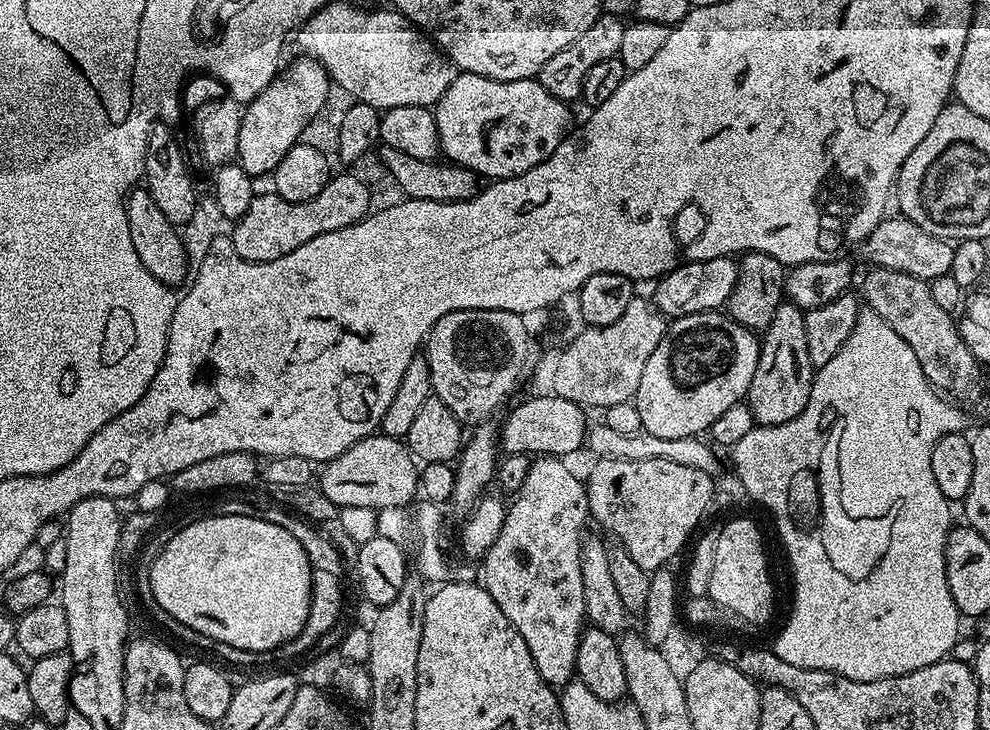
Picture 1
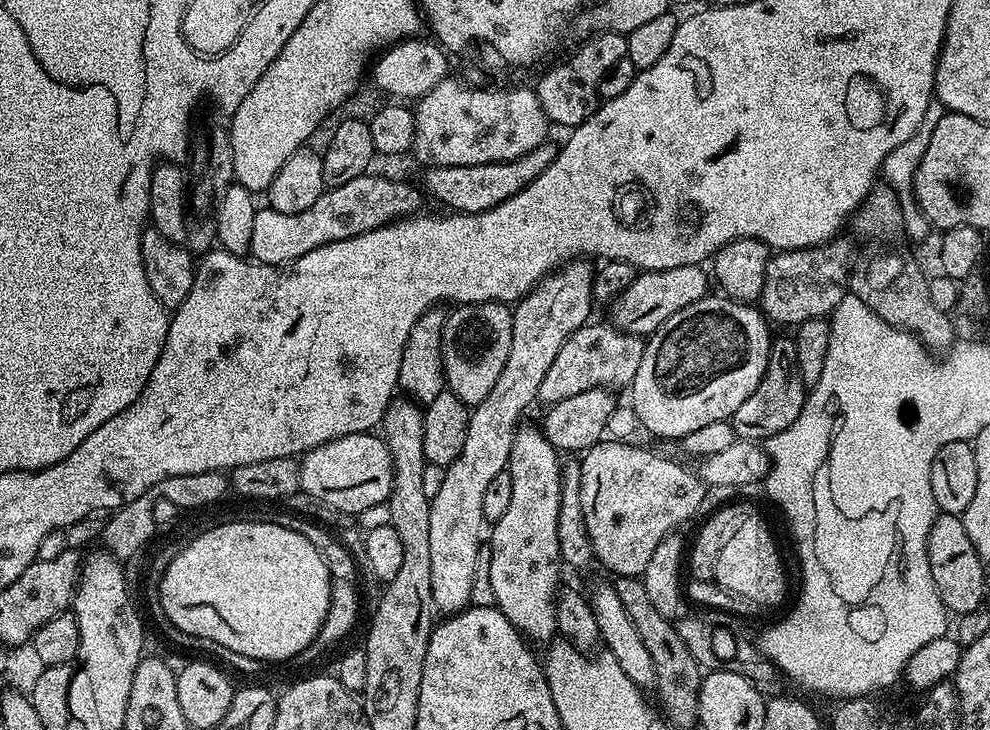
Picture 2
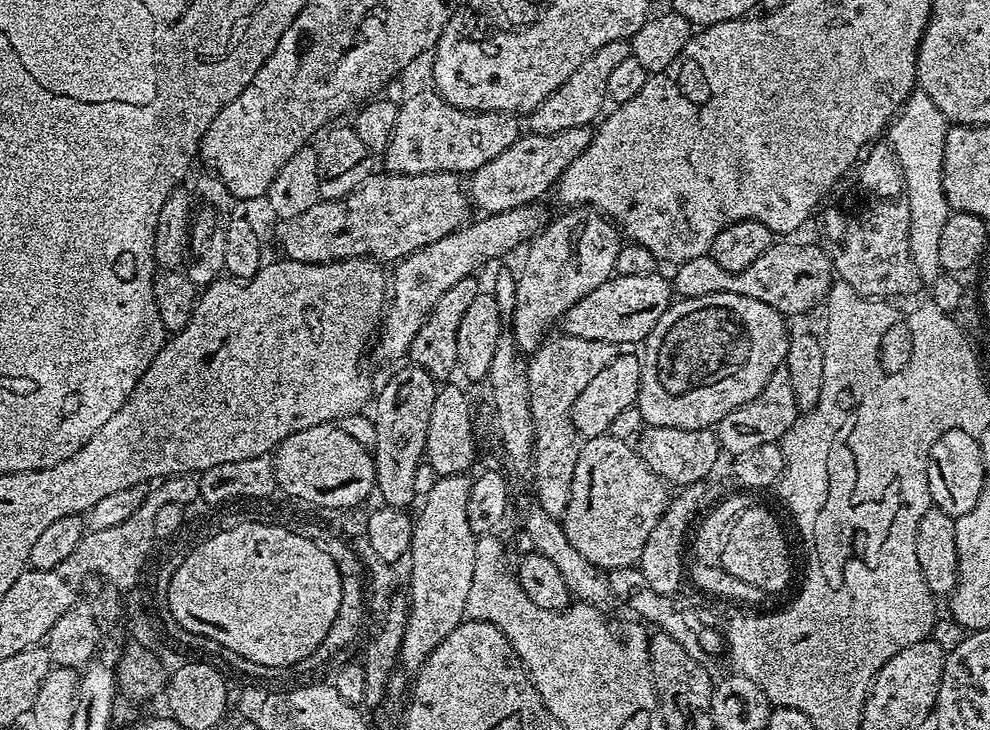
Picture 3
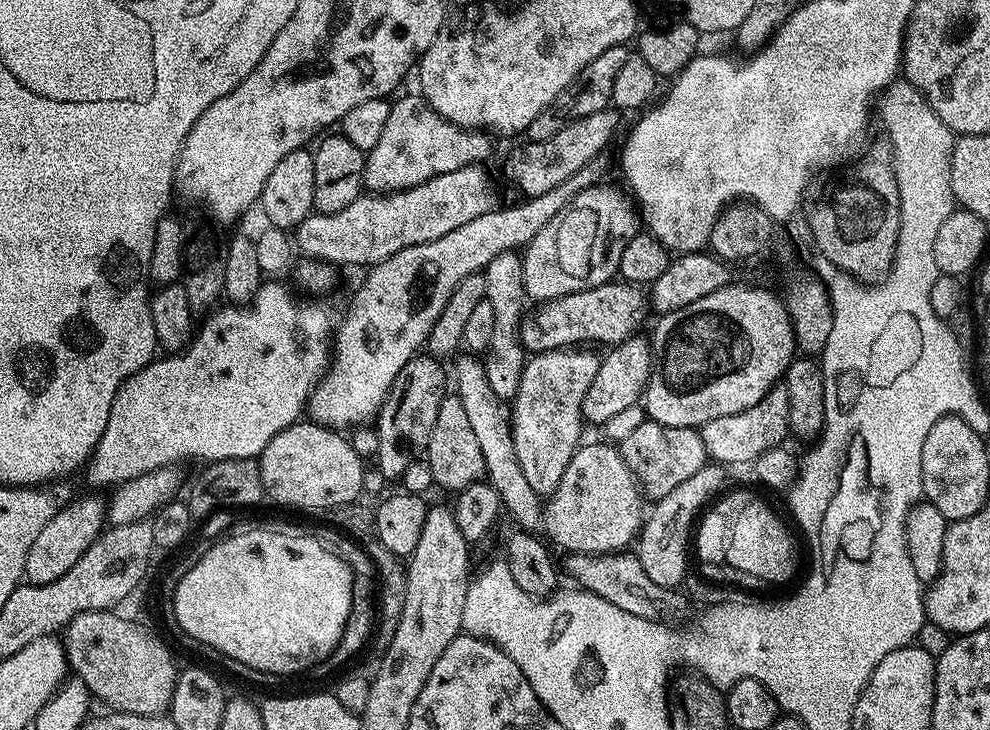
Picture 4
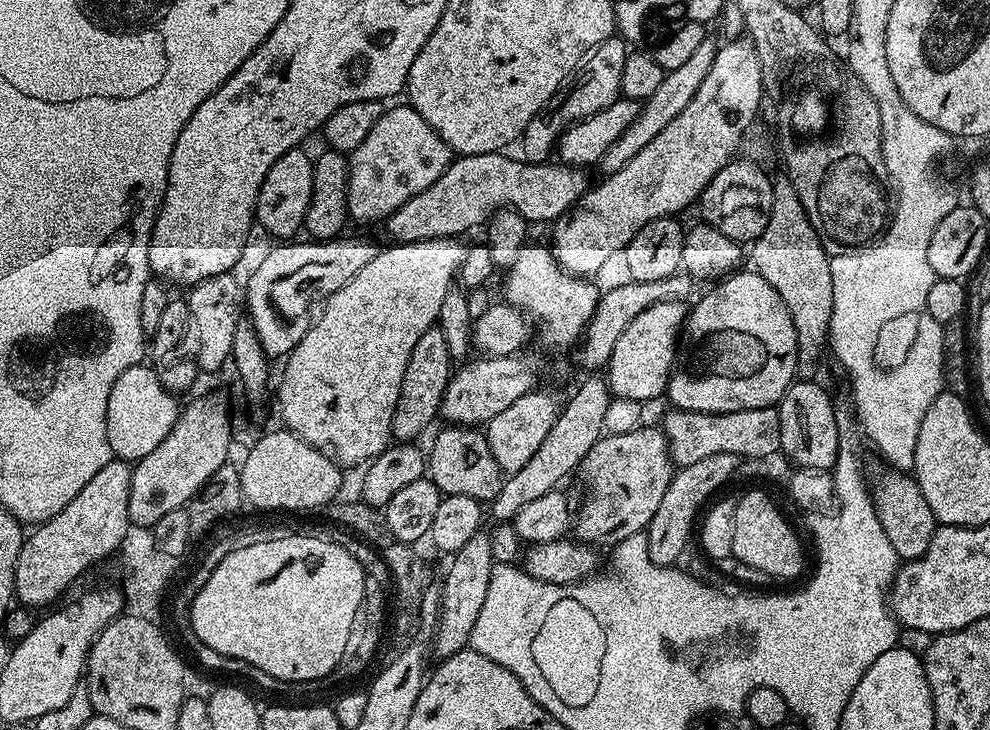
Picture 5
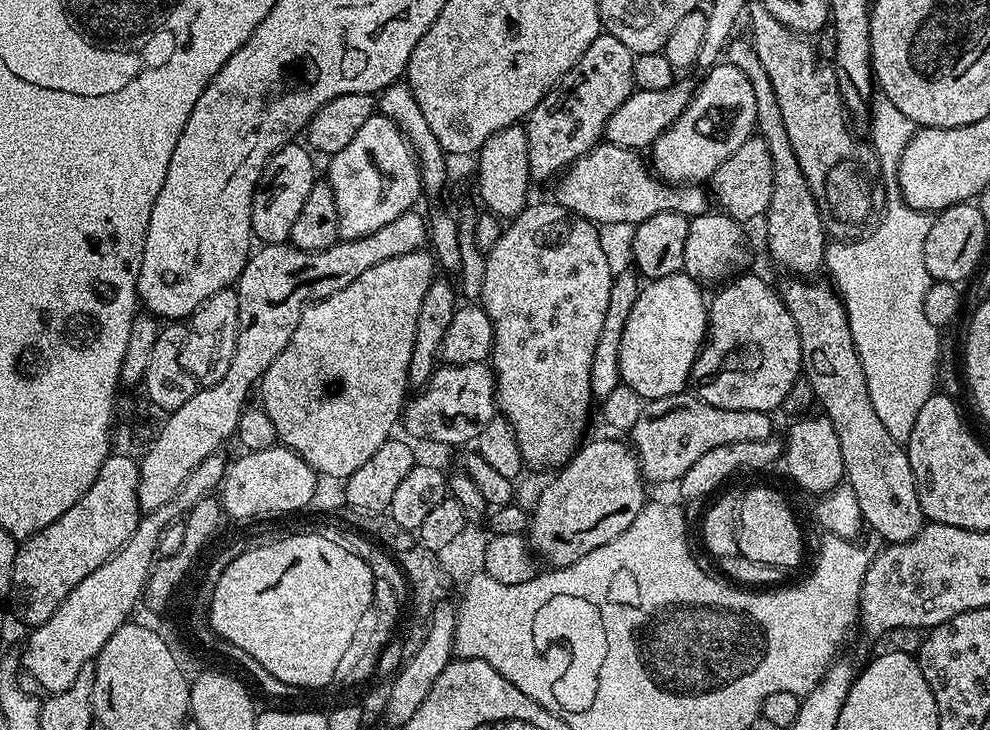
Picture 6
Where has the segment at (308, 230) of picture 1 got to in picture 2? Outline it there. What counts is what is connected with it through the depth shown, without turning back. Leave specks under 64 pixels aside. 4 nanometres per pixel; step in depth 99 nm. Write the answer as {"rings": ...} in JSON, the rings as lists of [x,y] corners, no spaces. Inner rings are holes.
{"rings":[[[365,174],[353,178],[350,182],[342,182],[342,186],[334,186],[325,190],[318,202],[310,206],[310,210],[302,210],[302,214],[282,214],[267,206],[261,207],[254,218],[253,236],[250,237],[251,255],[261,264],[291,264],[302,254],[310,254],[310,250],[318,250],[318,246],[326,246],[330,242],[338,242],[346,238],[354,238],[363,232],[381,228],[384,224],[393,223],[403,217],[421,211],[419,187],[403,184],[400,180],[387,180],[384,176]]]}

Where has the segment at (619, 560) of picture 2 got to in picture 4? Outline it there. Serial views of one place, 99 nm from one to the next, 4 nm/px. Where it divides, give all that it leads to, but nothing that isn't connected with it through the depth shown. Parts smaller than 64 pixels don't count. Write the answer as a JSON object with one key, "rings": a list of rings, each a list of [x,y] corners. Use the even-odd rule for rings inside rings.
{"rings":[[[581,443],[575,449],[562,474],[562,482],[558,482],[542,508],[543,535],[553,545],[568,548],[564,550],[569,553],[627,549],[642,527],[642,498],[633,474],[624,465],[619,451],[611,443],[603,443]]]}

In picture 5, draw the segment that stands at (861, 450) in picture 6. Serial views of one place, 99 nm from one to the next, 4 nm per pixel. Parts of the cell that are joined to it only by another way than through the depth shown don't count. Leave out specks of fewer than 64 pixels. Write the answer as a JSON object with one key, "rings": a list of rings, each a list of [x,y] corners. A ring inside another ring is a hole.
{"rings":[[[887,470],[871,485],[872,504],[878,514],[878,522],[882,522],[882,530],[886,530],[886,538],[890,538],[890,546],[894,546],[894,554],[901,561],[917,560],[926,554],[926,546],[930,546],[932,536],[936,533],[938,521],[934,510],[930,510],[930,502],[922,498],[922,490],[911,475],[900,470]]]}

